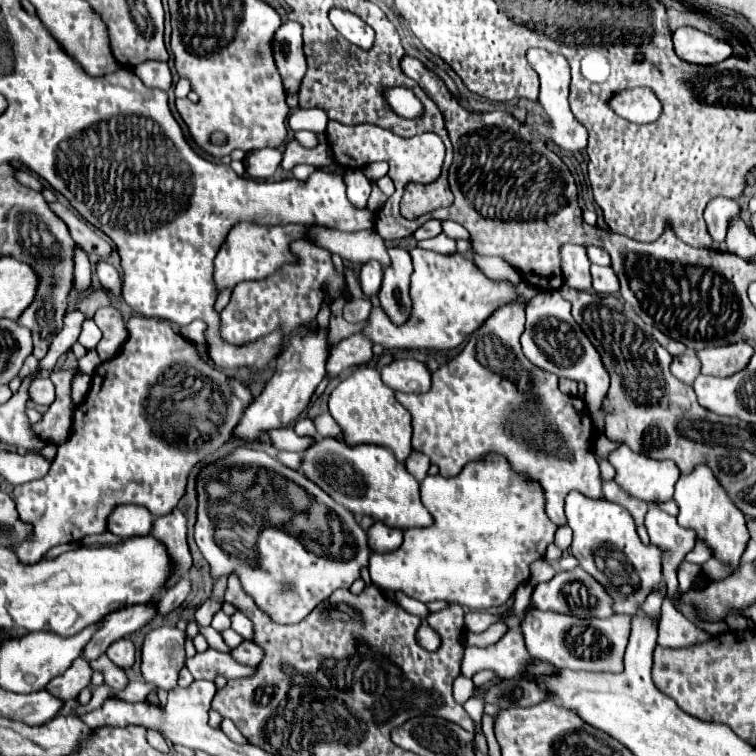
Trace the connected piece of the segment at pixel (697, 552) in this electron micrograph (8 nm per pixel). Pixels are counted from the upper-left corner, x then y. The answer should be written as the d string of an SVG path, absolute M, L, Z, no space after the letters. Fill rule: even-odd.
M698 541L696 547L686 555L686 561L690 561L690 563L698 563L698 565L706 563L708 559L710 559L710 549L706 549L706 545L702 545L702 541Z

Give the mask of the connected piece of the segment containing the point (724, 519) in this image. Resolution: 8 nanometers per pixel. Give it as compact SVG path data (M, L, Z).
M696 465L694 471L690 471L690 475L680 477L680 481L676 483L674 501L680 507L678 523L682 527L694 529L698 533L698 539L706 541L712 547L716 559L738 565L750 539L746 529L746 517L742 511L736 509L734 501L730 501L726 489L722 489L720 481L716 479L716 475L708 465Z

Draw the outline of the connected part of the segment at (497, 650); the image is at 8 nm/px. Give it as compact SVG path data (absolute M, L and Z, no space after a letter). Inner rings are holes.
M512 629L494 645L466 648L461 674L472 678L478 671L490 669L498 677L516 677L522 669L526 669L530 659L532 657L524 647L524 637L520 629Z

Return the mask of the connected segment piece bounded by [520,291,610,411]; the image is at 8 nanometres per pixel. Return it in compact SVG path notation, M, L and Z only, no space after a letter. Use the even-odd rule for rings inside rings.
M544 291L530 299L526 307L526 331L522 333L522 351L530 363L550 371L558 377L568 377L586 383L586 407L598 411L610 385L610 375L602 365L600 353L594 349L590 339L584 335L580 325L570 315L570 303L560 297L558 291Z

